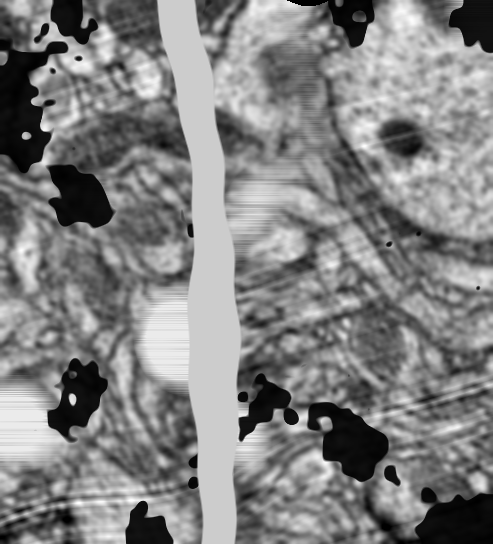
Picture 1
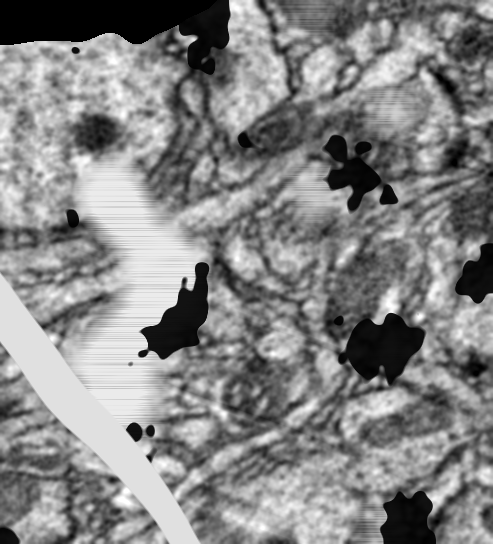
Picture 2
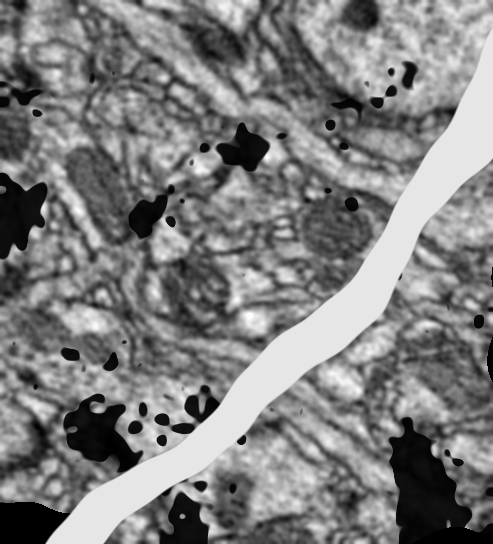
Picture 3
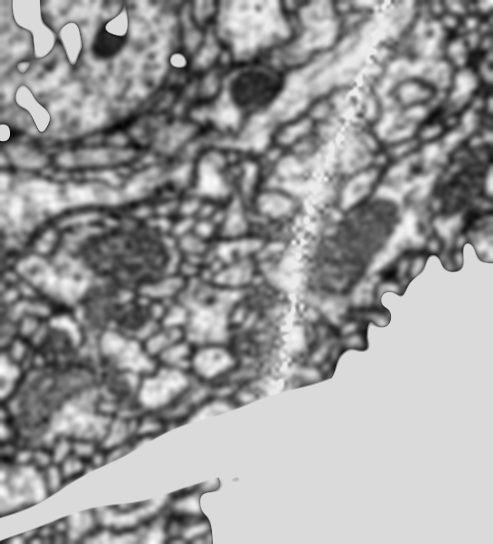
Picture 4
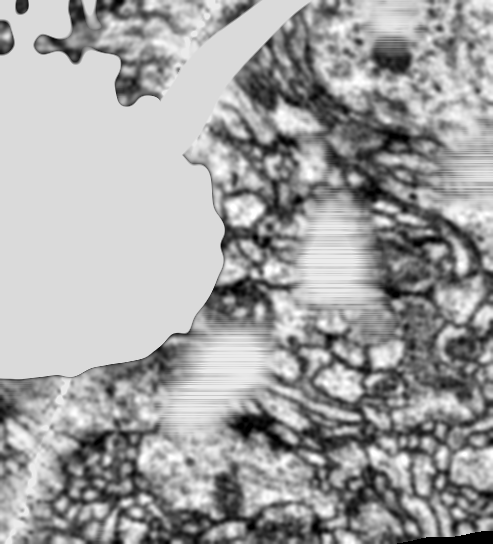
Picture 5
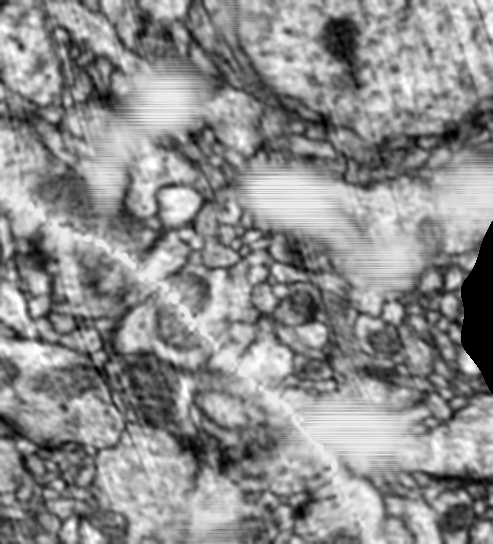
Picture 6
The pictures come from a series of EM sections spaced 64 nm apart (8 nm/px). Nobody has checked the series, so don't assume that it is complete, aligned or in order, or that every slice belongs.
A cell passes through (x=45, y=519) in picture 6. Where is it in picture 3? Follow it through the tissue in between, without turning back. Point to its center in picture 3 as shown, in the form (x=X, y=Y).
(x=54, y=490)

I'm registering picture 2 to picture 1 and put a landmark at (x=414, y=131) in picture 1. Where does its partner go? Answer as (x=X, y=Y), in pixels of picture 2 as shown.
(x=88, y=129)

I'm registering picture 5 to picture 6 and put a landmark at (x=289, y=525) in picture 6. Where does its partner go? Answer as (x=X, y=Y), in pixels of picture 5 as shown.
(x=344, y=520)

